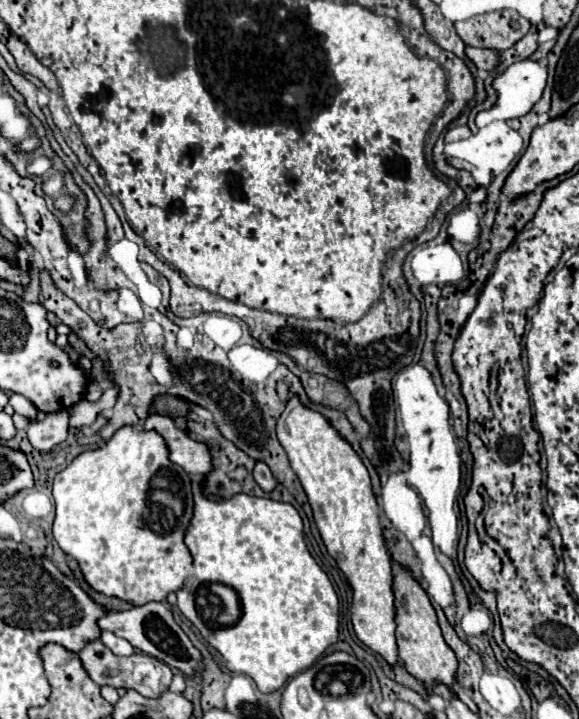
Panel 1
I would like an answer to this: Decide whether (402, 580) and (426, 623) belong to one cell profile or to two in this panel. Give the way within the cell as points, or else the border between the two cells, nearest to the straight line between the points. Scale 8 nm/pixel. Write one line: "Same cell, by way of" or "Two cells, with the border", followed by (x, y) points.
Same cell, by way of (412, 602)

